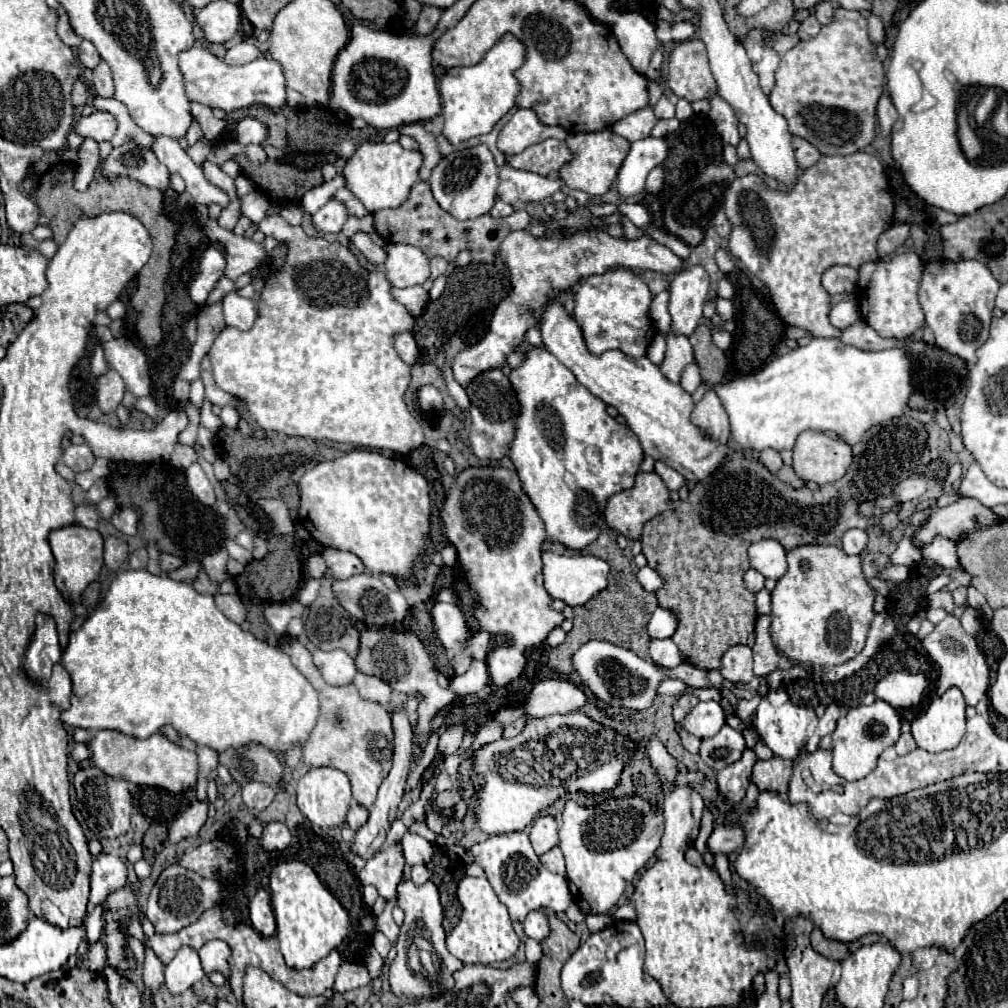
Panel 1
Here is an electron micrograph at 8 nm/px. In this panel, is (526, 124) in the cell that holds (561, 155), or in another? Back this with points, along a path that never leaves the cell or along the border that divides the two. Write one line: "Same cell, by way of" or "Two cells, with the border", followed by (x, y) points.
Two cells, with the border (507, 157), (520, 154), (529, 146), (539, 144), (539, 142), (549, 138), (565, 141)

